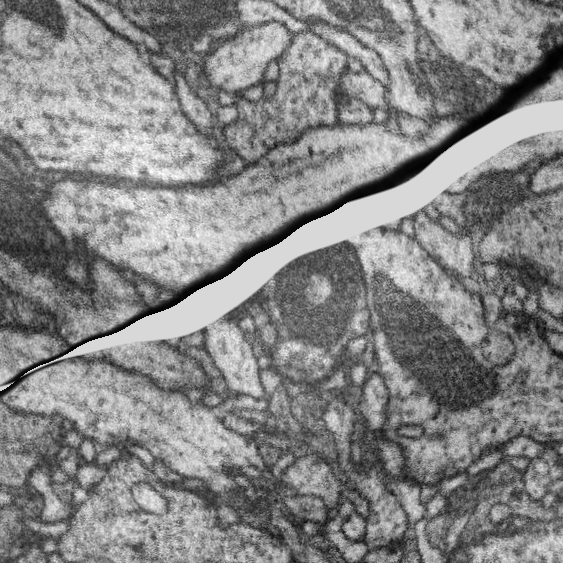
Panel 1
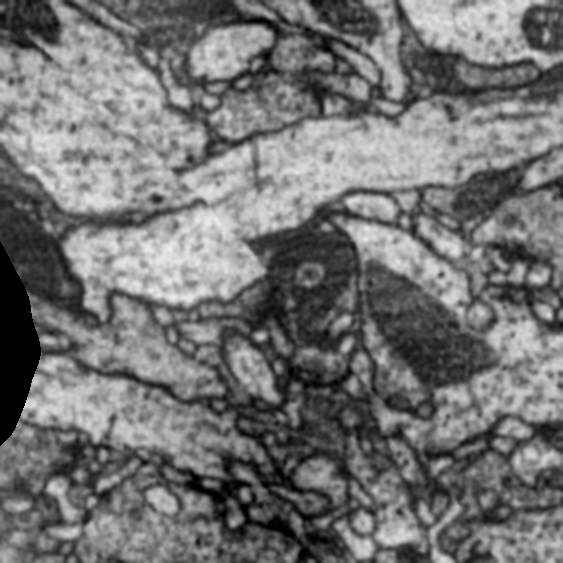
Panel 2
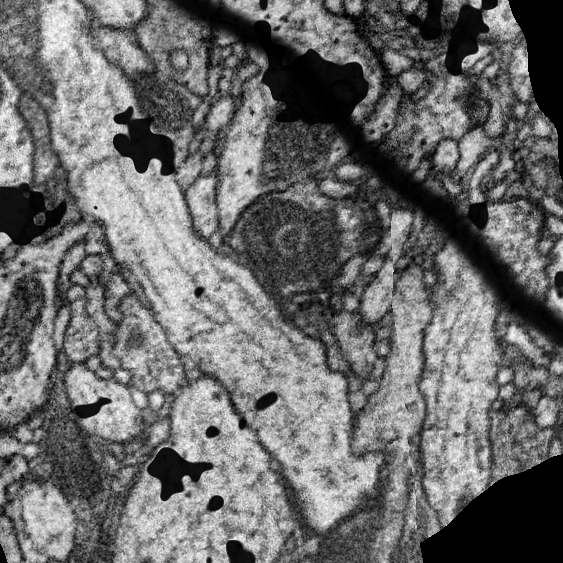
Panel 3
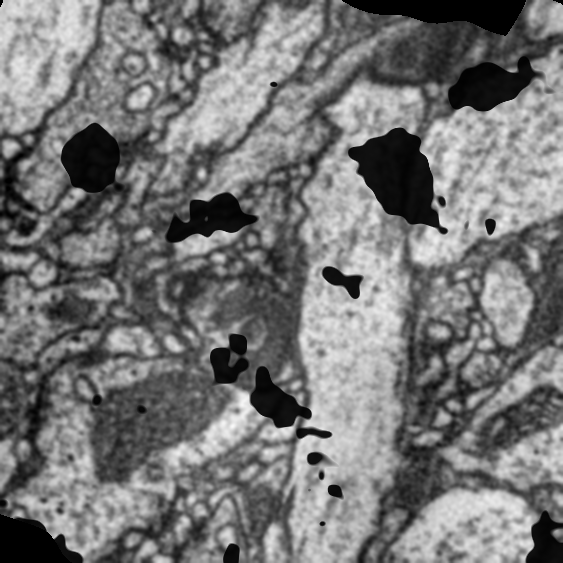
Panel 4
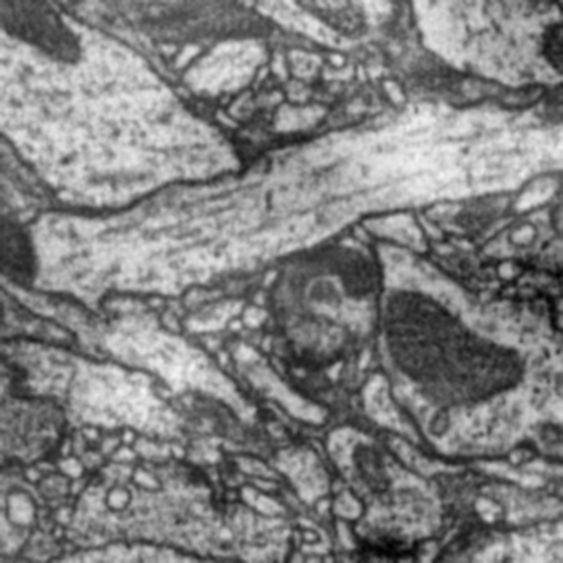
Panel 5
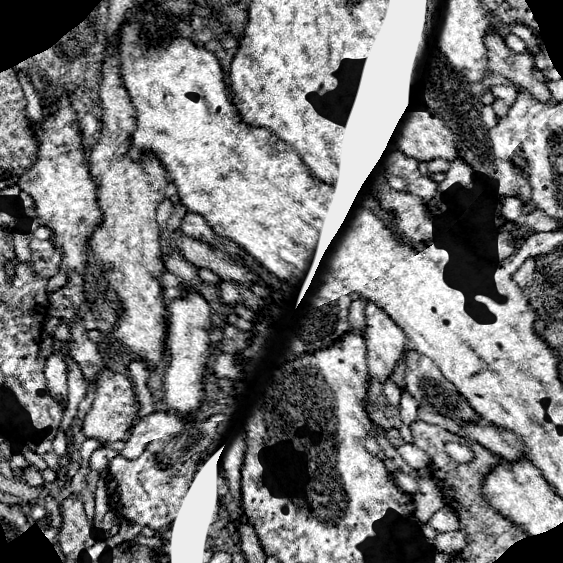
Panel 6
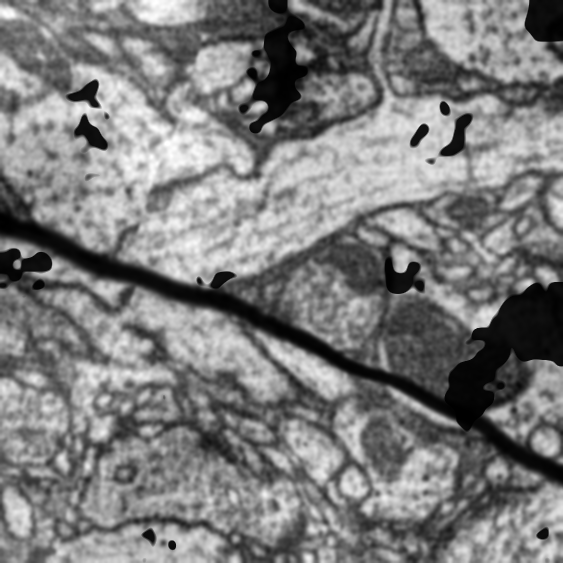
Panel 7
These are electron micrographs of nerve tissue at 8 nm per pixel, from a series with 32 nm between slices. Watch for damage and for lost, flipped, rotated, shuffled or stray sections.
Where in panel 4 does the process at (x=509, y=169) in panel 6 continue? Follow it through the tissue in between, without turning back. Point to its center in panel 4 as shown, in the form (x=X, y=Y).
(x=482, y=368)

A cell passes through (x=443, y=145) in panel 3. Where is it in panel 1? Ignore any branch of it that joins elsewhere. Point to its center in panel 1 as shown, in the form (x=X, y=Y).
(x=354, y=527)

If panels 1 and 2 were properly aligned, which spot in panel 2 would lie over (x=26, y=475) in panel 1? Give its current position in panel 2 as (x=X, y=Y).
(x=41, y=484)

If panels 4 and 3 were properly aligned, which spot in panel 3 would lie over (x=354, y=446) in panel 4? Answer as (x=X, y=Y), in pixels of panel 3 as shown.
(x=124, y=197)

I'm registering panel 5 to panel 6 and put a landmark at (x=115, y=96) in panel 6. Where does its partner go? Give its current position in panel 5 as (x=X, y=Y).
(x=45, y=303)

